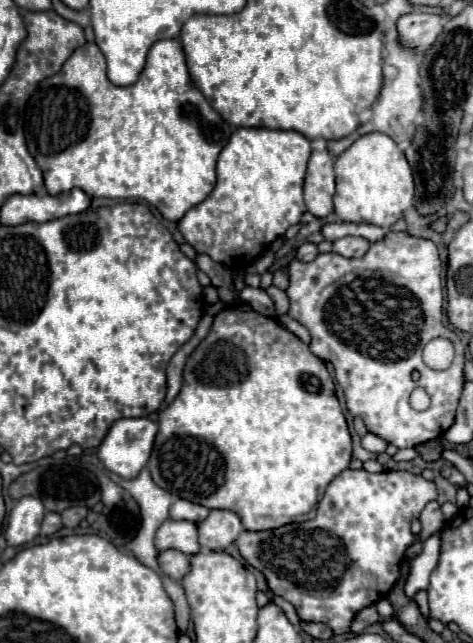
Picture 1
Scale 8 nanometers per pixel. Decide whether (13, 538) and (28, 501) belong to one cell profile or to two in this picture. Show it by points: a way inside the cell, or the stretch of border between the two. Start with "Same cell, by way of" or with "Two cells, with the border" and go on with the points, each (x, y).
Same cell, by way of (16, 517)

